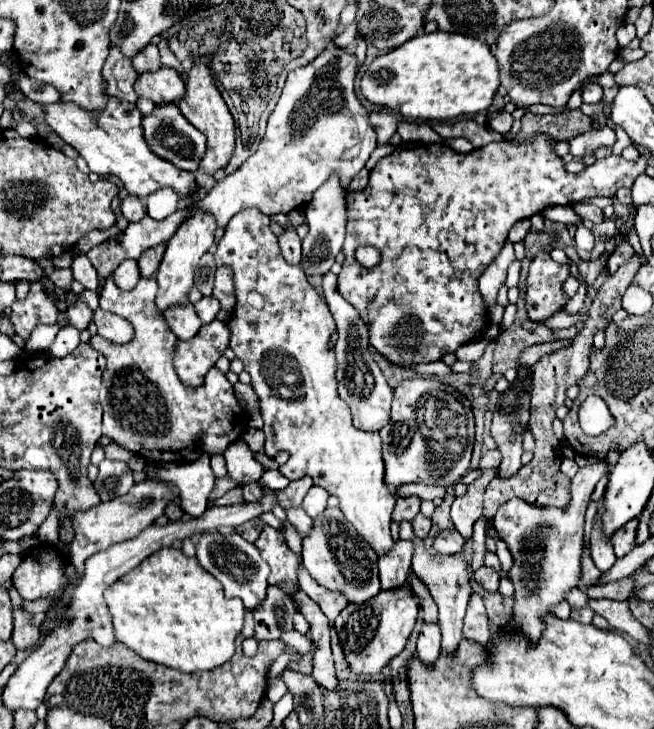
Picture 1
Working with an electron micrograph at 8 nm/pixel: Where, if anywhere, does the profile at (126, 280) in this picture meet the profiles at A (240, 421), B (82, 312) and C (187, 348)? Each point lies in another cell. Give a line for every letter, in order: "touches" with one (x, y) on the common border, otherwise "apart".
A: touches (120, 287)
B: apart
C: apart

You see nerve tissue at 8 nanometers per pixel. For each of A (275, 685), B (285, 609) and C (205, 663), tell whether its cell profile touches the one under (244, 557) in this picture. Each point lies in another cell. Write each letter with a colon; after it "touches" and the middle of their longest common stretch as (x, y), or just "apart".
A: apart
B: touches (263, 599)
C: touches (220, 584)

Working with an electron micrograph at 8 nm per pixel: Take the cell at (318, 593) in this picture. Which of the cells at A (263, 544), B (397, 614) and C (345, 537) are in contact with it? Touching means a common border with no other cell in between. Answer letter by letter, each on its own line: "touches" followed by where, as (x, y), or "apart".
A: touches (296, 575)
B: touches (339, 612)
C: touches (323, 586)

